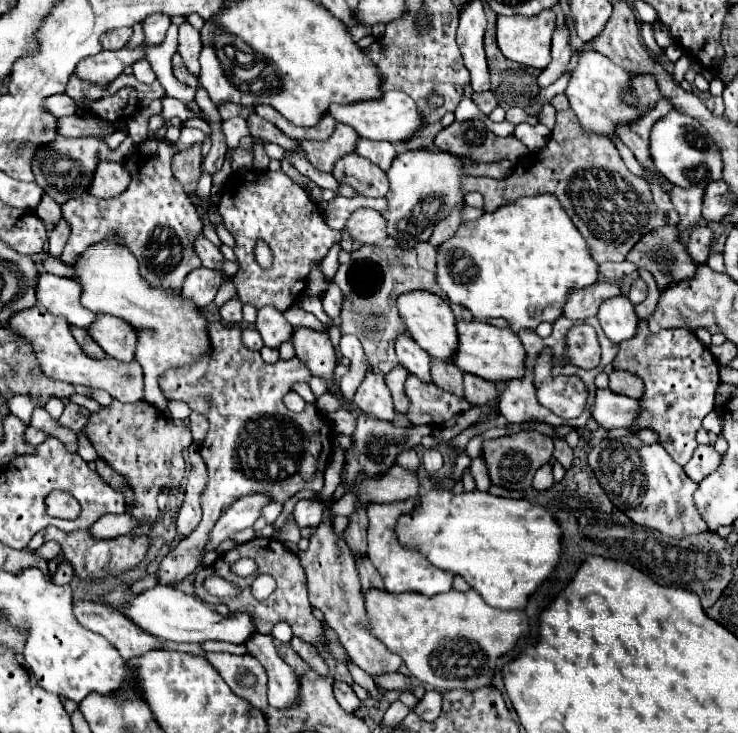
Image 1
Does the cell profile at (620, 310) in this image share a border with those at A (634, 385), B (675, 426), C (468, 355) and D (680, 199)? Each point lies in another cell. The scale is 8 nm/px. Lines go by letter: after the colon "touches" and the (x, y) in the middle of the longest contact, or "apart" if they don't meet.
A: apart
B: touches (631, 337)
C: apart
D: apart

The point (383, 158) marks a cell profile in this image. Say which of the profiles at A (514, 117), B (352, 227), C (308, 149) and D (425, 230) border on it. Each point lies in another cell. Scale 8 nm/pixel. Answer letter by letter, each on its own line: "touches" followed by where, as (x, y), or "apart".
A: apart
B: apart
C: touches (357, 145)
D: touches (392, 161)

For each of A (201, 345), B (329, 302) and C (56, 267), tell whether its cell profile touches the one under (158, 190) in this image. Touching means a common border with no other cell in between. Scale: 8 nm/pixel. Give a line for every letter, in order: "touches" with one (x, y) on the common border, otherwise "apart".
A: touches (133, 258)
B: apart
C: touches (64, 263)

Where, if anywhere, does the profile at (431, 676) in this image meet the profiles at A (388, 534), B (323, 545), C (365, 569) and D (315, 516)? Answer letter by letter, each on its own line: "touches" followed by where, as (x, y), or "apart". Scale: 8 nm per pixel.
A: touches (418, 592)
B: touches (375, 635)
C: touches (375, 588)
D: apart

